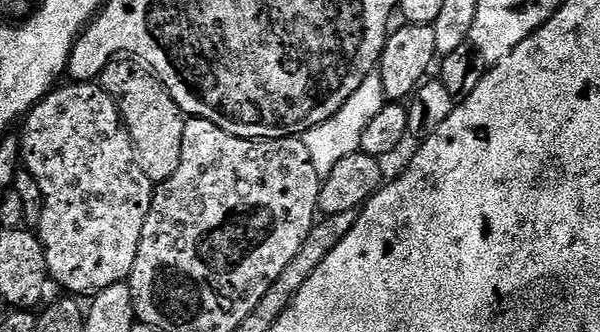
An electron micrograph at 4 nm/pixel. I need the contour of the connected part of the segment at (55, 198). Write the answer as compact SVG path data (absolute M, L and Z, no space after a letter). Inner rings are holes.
M73 82L68 85L63 87L62 90L57 88L46 94L29 111L23 122L25 131L19 134L19 141L21 143L20 157L23 159L24 169L28 170L30 176L35 180L35 184L39 184L41 218L35 223L35 230L40 237L41 247L47 260L48 277L52 281L54 278L65 289L62 291L68 292L70 295L89 294L88 296L96 296L101 291L111 288L111 284L119 284L126 281L129 273L135 268L135 256L139 252L139 240L143 236L143 224L147 224L147 212L151 212L151 200L153 199L155 183L147 177L143 172L143 168L139 168L131 136L125 131L125 124L121 120L121 113L117 111L117 106L113 103L113 98L110 97L108 92L93 82Z

